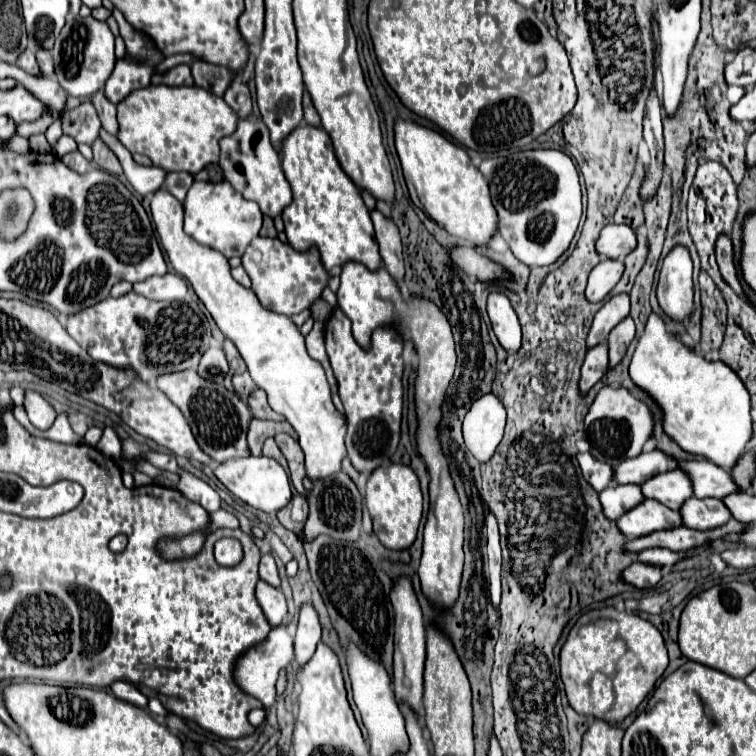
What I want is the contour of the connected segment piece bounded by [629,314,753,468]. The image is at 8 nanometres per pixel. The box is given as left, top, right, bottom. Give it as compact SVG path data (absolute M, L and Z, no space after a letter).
M657 314L649 316L649 322L645 326L643 336L637 342L631 366L629 366L631 380L635 386L645 390L661 408L663 412L663 430L669 438L673 438L685 452L699 454L707 460L711 460L717 466L733 468L741 450L751 438L753 432L753 420L751 420L751 404L749 404L749 392L743 386L741 378L725 364L721 362L707 362L705 358L697 356L691 348L685 348L681 342L677 342L667 330L663 320Z

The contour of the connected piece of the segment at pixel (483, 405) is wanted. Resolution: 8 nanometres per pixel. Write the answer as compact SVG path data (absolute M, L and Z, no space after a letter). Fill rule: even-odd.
M485 394L473 402L463 420L463 438L469 452L487 462L495 454L505 428L505 408L497 396Z

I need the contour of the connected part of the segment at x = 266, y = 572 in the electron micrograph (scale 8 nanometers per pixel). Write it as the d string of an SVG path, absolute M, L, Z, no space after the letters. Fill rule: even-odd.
M265 554L261 556L261 564L259 564L259 576L261 580L265 580L267 584L279 588L279 574L277 574L277 566L275 566L275 560L271 554Z

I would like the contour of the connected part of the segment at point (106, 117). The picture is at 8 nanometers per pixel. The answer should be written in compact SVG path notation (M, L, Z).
M97 92L97 94L93 96L93 106L95 106L97 114L99 114L101 126L103 126L109 134L117 136L117 132L119 132L119 122L117 122L117 110L115 110L115 106L109 104L109 100L105 100L105 96L101 96L101 92Z

